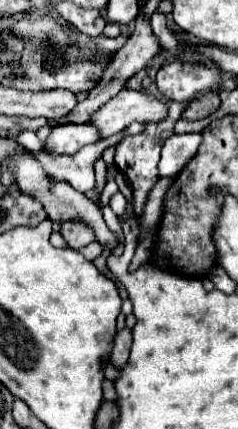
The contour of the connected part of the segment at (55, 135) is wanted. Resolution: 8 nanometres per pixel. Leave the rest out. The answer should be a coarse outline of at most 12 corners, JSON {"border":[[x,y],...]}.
{"border":[[68,123],[52,127],[42,151],[74,155],[96,141],[88,125]]}

